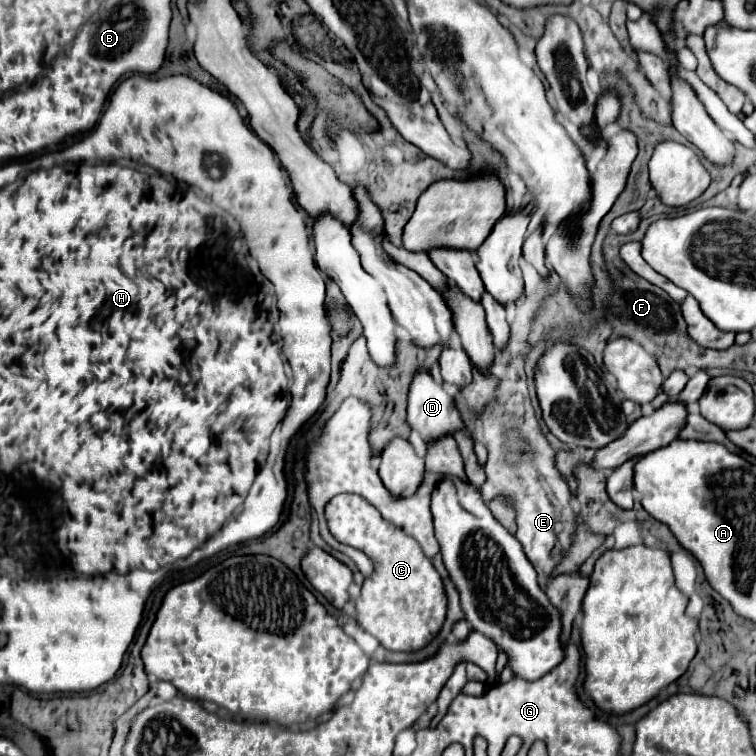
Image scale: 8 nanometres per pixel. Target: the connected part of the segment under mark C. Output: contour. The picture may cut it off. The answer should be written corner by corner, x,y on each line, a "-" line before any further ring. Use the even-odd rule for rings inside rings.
359,495
333,497
325,507
325,515
329,531
337,541
357,547
377,561
373,575
363,581
361,597
355,601
359,625
387,649
415,651
425,647
443,625
447,597
439,573
423,555
417,541
383,521
379,511

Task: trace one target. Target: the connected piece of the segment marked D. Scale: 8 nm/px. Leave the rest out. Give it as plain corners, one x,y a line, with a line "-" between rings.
419,371
419,375
415,375
415,379
411,383
409,405
407,405
407,423
411,429
417,429
419,437
425,443
435,443
445,435
455,435
457,431
467,431
467,427
455,407
453,395
443,385
435,383
435,379
427,371

